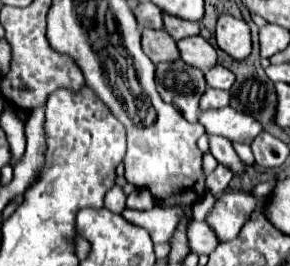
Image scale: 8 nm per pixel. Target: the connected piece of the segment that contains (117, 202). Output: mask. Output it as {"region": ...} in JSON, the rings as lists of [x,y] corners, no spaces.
{"region":[[[111,187],[103,199],[103,207],[113,211],[113,213],[121,213],[125,209],[125,193],[121,191],[121,187]]]}

